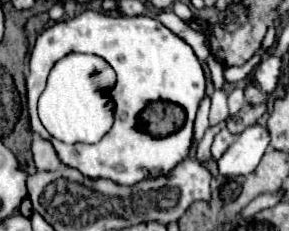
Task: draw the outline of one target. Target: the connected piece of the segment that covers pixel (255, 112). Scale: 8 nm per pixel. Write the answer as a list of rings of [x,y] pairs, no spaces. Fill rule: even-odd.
[[[244,105],[228,123],[228,129],[234,135],[240,135],[246,127],[254,125],[266,113],[266,105]]]

